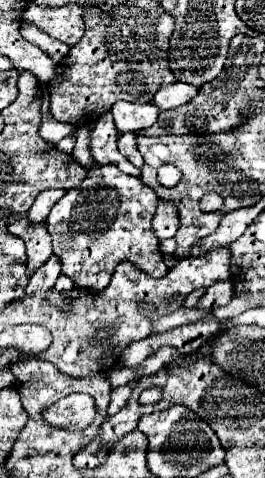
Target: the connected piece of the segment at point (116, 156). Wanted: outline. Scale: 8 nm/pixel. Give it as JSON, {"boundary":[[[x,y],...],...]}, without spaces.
{"boundary":[[[108,111],[106,115],[102,115],[96,121],[96,127],[90,131],[90,151],[92,151],[92,159],[100,165],[106,163],[114,163],[116,167],[120,167],[120,171],[140,177],[140,169],[136,169],[132,163],[128,163],[128,159],[124,159],[116,147],[116,127],[112,121],[112,113]]]}

